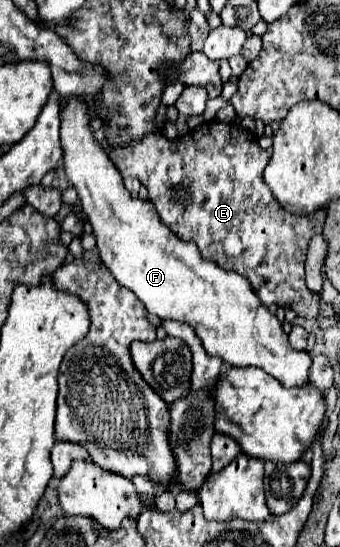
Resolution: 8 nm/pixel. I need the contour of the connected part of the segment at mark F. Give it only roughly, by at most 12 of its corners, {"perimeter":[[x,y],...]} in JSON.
{"perimeter":[[87,106],[61,114],[63,166],[115,280],[209,356],[305,384],[249,280],[131,198]]}

